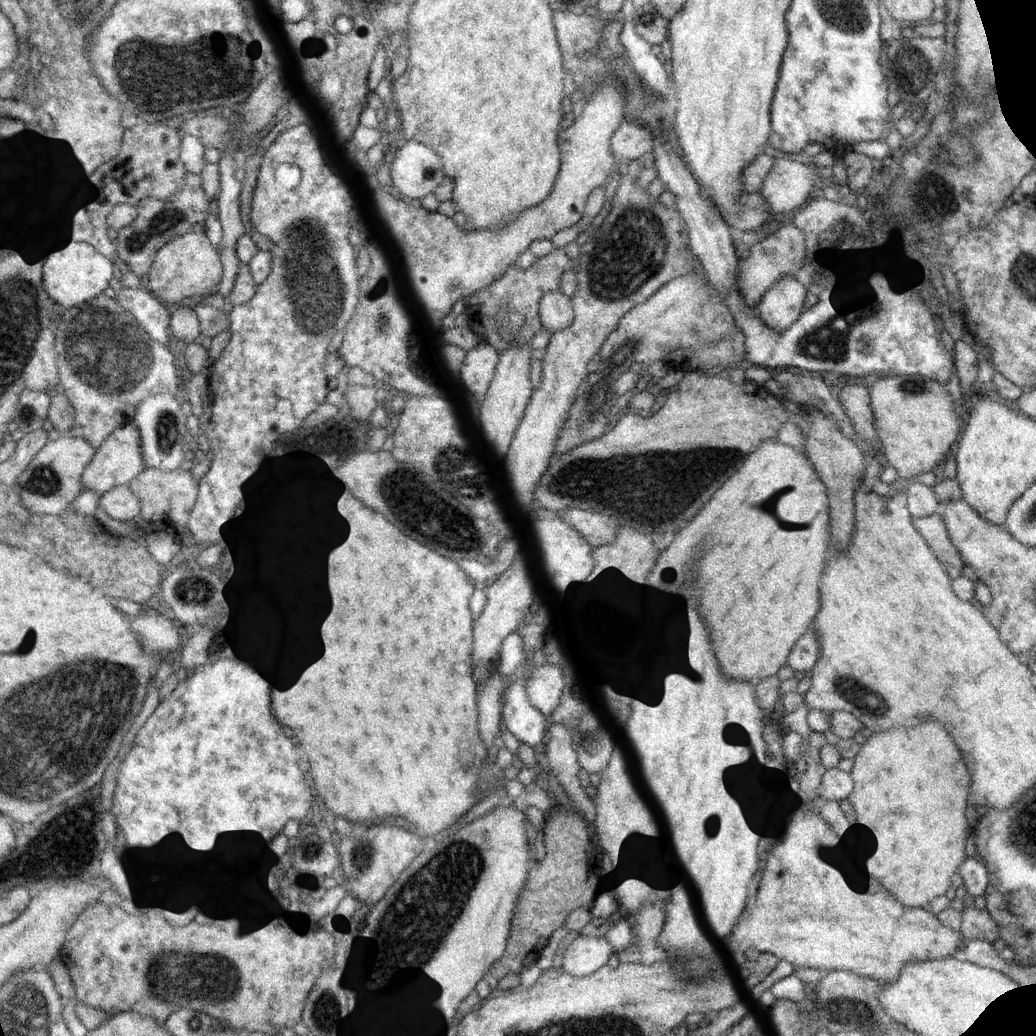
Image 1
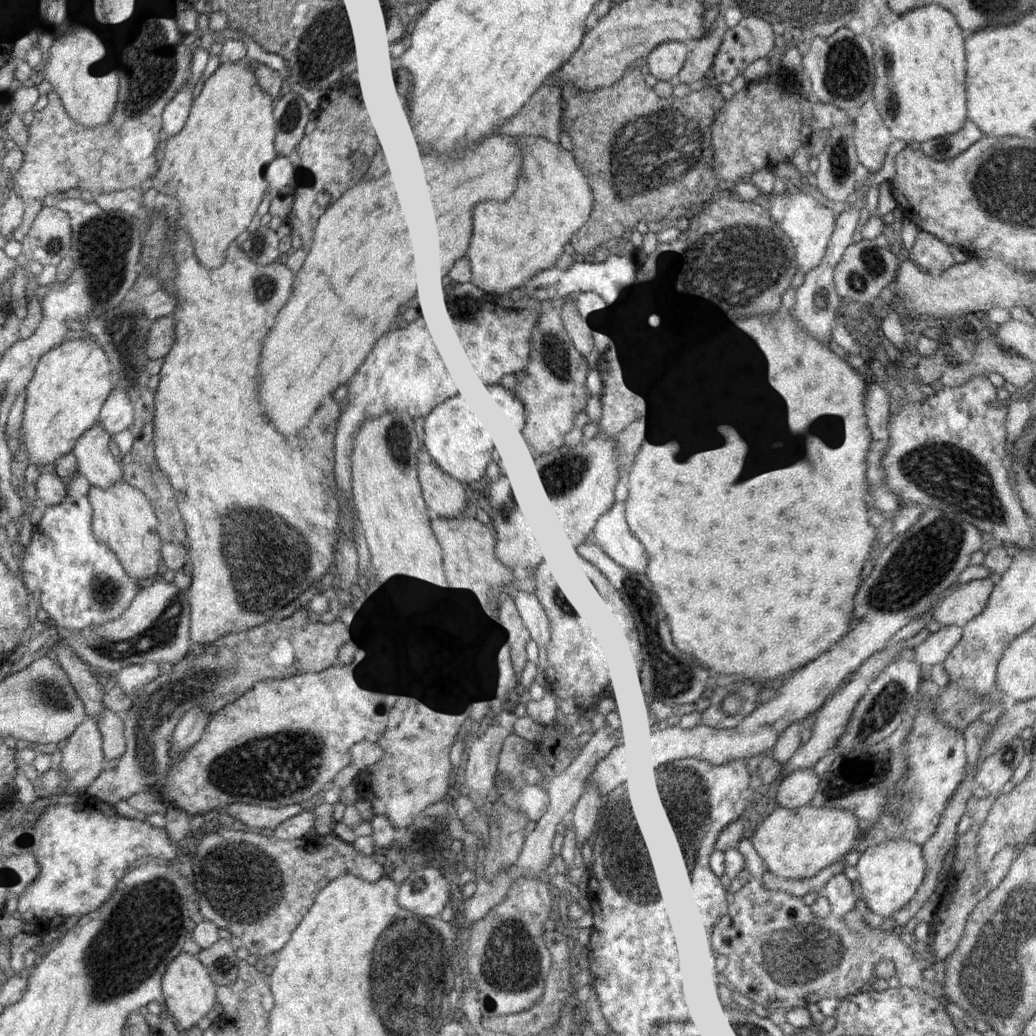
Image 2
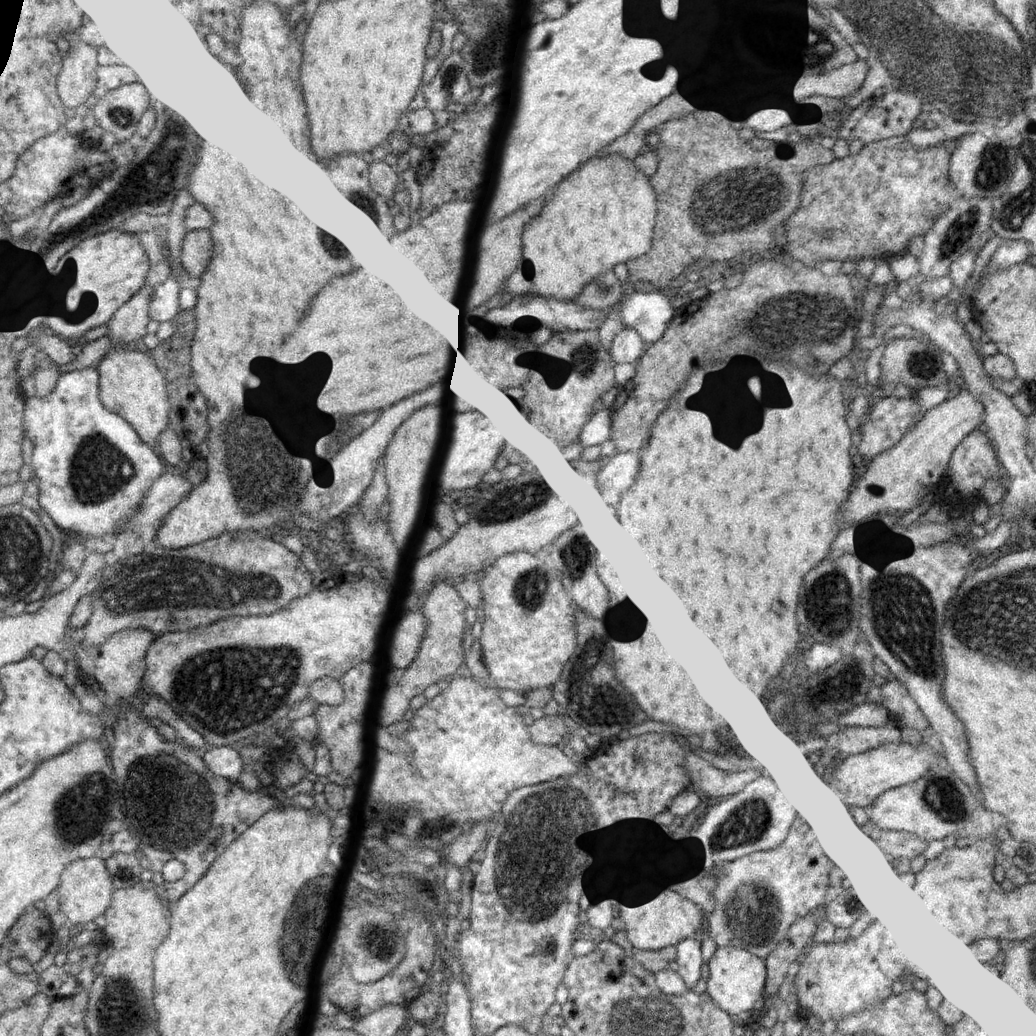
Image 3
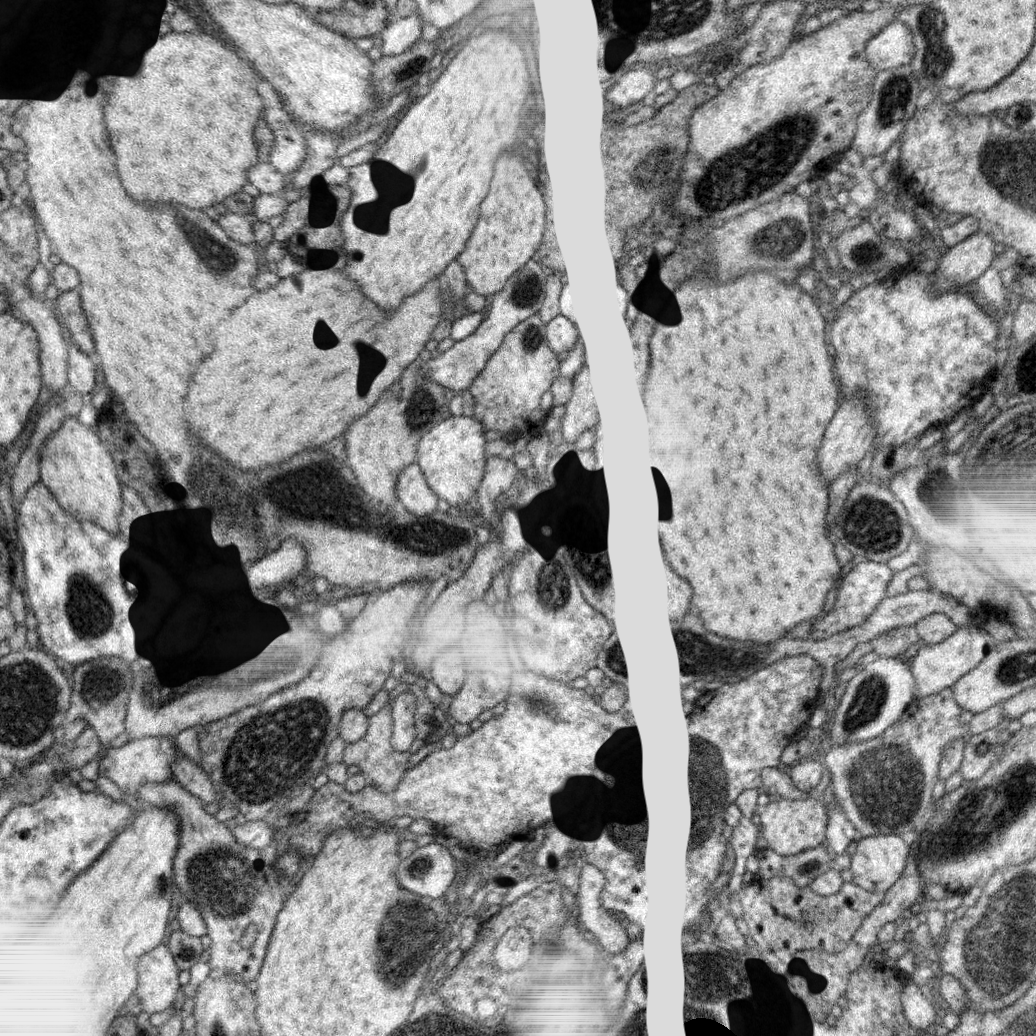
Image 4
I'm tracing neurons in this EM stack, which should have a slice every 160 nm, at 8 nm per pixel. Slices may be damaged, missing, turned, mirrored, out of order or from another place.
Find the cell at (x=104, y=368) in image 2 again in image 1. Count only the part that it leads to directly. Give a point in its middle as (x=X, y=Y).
(x=1000, y=456)

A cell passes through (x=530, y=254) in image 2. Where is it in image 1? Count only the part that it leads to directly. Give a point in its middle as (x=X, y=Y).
(x=628, y=811)

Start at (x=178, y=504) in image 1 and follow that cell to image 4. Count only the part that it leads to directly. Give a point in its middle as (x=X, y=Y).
(x=900, y=641)

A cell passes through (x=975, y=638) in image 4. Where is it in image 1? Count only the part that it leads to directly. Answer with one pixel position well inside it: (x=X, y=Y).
(x=118, y=458)

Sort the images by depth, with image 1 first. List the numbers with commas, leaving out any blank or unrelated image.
1, 4, 3, 2

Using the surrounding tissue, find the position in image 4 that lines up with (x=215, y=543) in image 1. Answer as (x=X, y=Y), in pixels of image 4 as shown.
(x=853, y=578)

